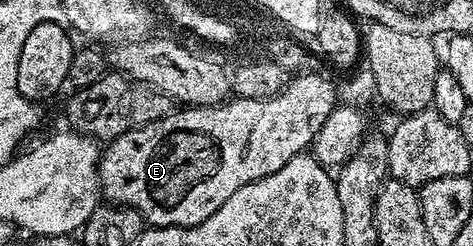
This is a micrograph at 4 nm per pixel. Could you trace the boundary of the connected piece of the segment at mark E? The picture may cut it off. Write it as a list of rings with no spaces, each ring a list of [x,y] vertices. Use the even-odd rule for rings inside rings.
[[[307,72],[290,78],[284,89],[271,98],[239,98],[234,96],[225,102],[218,103],[216,106],[178,108],[165,114],[160,120],[139,126],[137,130],[124,132],[120,136],[107,141],[104,146],[104,148],[112,148],[112,144],[114,146],[113,205],[131,206],[133,210],[139,210],[142,214],[143,223],[149,224],[151,227],[195,226],[200,224],[204,220],[208,220],[208,216],[212,216],[212,212],[216,212],[216,208],[220,208],[220,204],[224,204],[224,200],[228,200],[228,196],[232,196],[232,192],[236,192],[244,184],[260,180],[272,172],[280,172],[280,168],[284,168],[284,164],[288,164],[288,160],[292,160],[297,154],[303,153],[313,143],[314,137],[318,134],[318,129],[328,120],[328,116],[339,105],[339,102],[339,91],[334,91],[333,84],[324,75]]]

